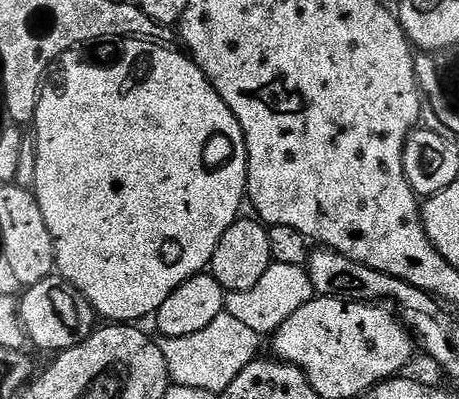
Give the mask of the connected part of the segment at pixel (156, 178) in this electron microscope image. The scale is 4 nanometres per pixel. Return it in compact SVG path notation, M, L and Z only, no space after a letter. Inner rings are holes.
M144 39L134 40L130 45L133 46L114 65L84 65L79 58L73 57L77 55L66 55L54 61L41 83L37 113L31 122L31 129L37 132L32 191L37 197L39 211L43 211L47 231L51 231L57 260L56 272L70 289L84 297L98 318L106 317L104 320L109 323L141 323L144 317L152 318L157 309L163 307L163 299L167 299L171 291L175 291L198 273L206 272L212 266L219 239L223 239L225 232L242 216L241 204L246 204L249 183L249 152L245 146L245 136L239 127L239 119L235 119L231 107L223 103L219 91L215 91L215 87L205 78L193 58L177 49L164 49L163 46ZM218 151L222 155L223 165L212 169L207 158Z

